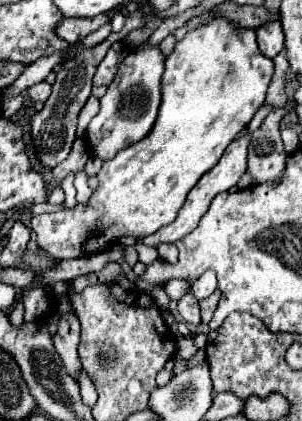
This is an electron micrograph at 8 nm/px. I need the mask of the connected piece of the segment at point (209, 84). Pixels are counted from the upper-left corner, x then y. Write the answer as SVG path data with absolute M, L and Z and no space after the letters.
M215 18L209 24L189 32L175 44L175 50L165 62L165 74L161 80L161 108L149 136L117 152L113 160L103 162L97 174L99 184L87 204L33 216L31 228L37 234L39 247L62 261L79 258L83 254L99 254L123 236L145 238L167 226L185 204L189 190L219 162L229 142L237 138L237 134L251 122L257 108L265 102L273 72L275 64L261 54L255 40L255 30L251 28L239 28L227 20Z

